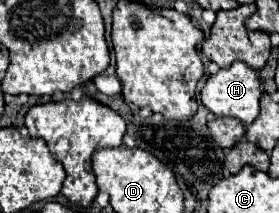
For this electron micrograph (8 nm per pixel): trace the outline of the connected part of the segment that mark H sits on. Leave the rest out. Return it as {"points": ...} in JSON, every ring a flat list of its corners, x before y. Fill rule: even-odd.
{"points":[[237,60,229,68,219,70,217,74,209,76,209,80,207,80,207,84,205,84,203,92,201,92,201,102,215,116,231,116,231,118,241,120,245,126,249,126,259,116,259,100,261,100,261,96,263,96,263,88,261,88,259,74,253,68,249,68,247,64]]}

